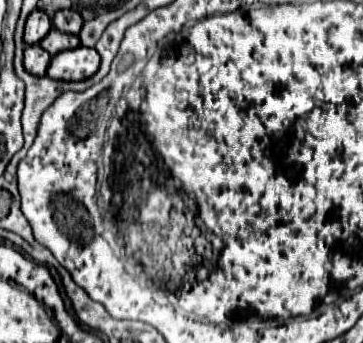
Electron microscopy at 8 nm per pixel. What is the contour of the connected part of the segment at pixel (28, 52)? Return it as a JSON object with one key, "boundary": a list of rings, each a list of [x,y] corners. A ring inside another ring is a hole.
{"boundary":[[[38,44],[24,48],[24,68],[26,68],[26,72],[42,76],[42,74],[46,74],[48,64],[50,64],[50,54],[44,48],[40,48]]]}

